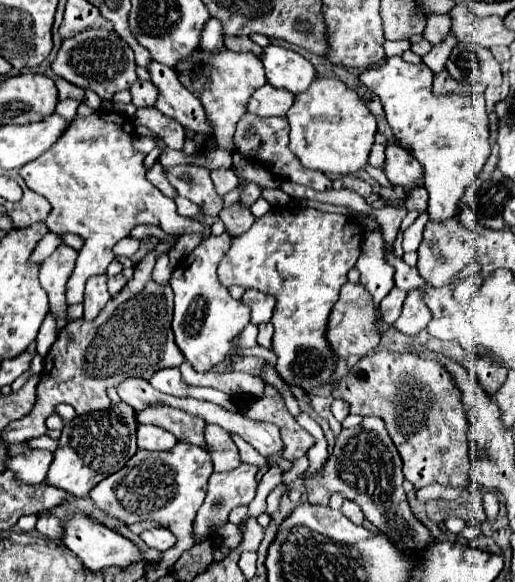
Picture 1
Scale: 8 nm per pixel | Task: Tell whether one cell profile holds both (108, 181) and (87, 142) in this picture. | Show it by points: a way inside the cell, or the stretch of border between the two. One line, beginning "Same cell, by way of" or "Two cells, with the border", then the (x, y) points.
Same cell, by way of (81, 170)

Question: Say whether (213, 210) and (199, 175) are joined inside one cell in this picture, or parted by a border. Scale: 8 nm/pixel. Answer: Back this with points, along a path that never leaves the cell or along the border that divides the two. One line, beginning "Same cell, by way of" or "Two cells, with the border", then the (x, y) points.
Same cell, by way of (205, 192)

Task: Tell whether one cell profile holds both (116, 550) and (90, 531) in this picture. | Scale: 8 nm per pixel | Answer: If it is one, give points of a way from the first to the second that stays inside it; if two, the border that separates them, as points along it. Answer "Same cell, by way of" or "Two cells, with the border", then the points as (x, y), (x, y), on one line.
Same cell, by way of (109, 542)

